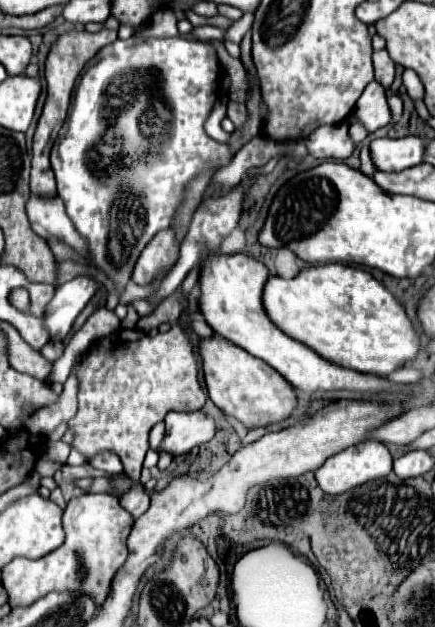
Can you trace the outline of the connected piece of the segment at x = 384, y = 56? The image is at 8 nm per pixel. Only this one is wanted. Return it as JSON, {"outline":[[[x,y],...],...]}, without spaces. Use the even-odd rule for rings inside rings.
{"outline":[[[386,50],[374,52],[372,62],[374,62],[374,80],[378,84],[382,84],[384,88],[390,88],[390,84],[394,80],[394,62],[390,60],[388,52]]]}

